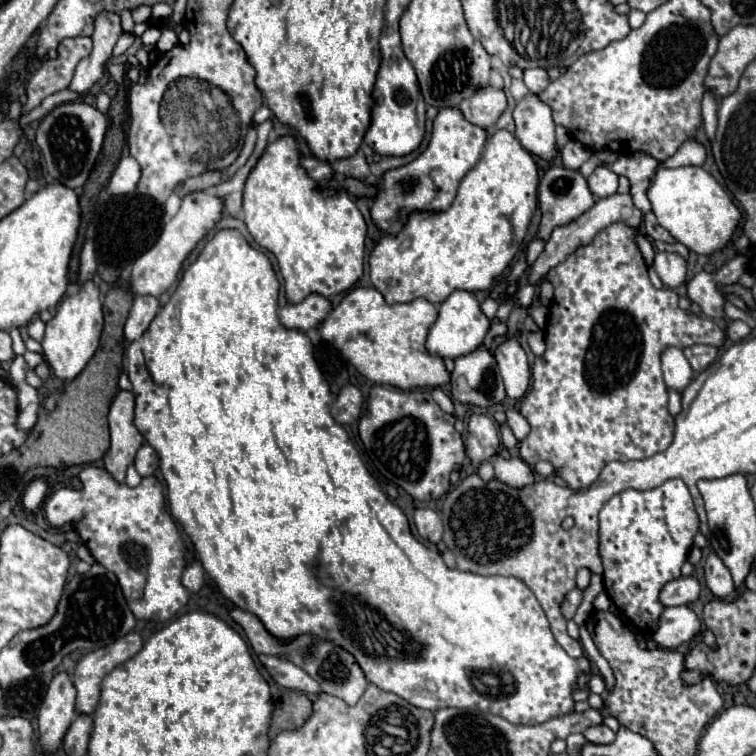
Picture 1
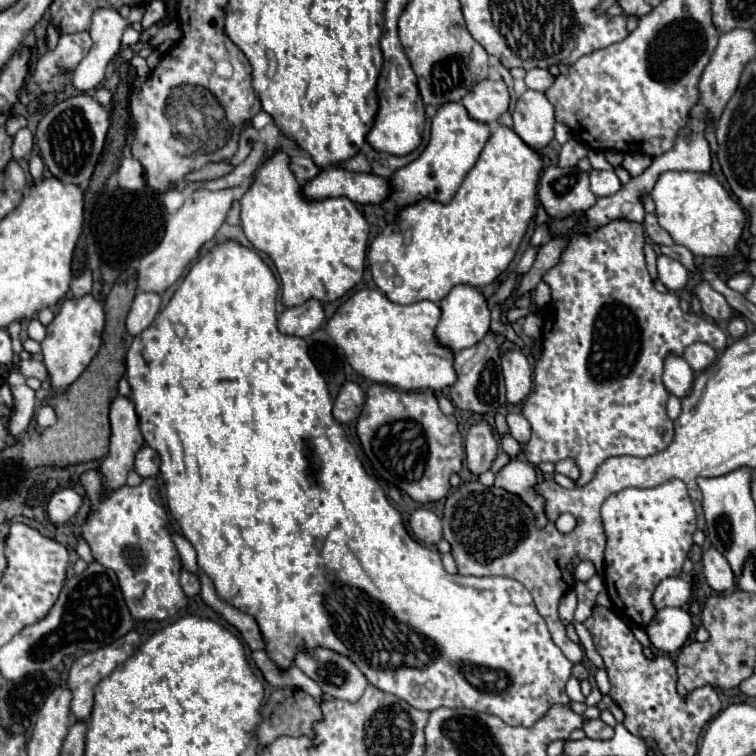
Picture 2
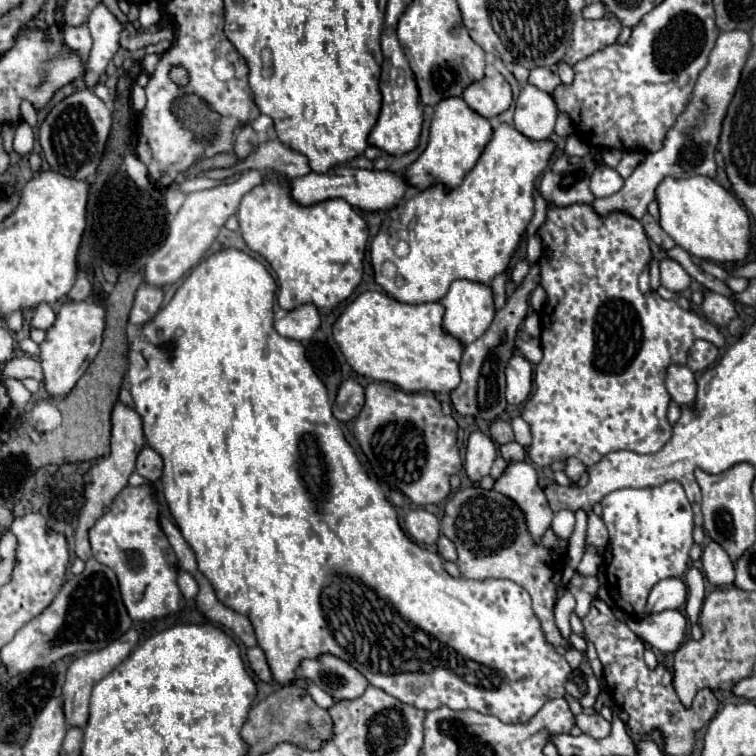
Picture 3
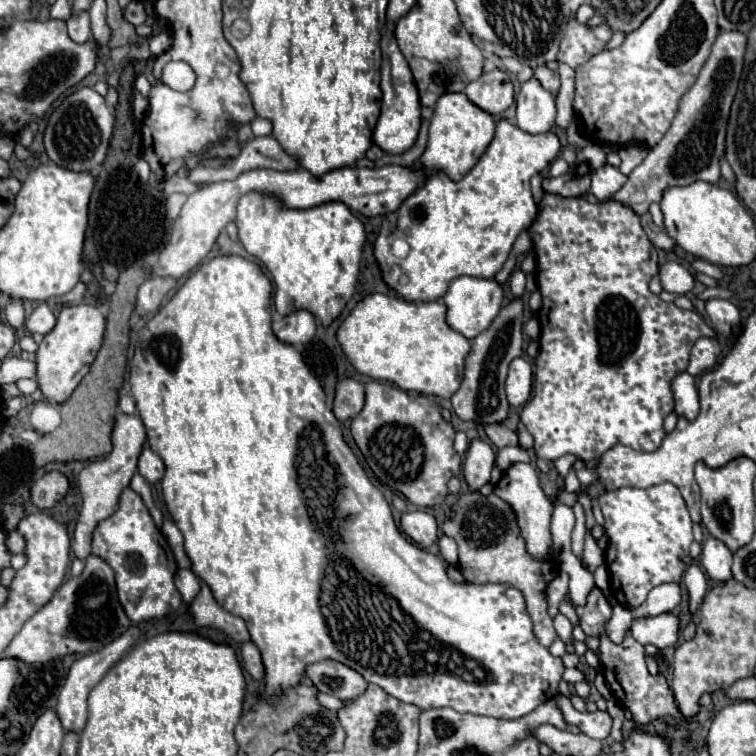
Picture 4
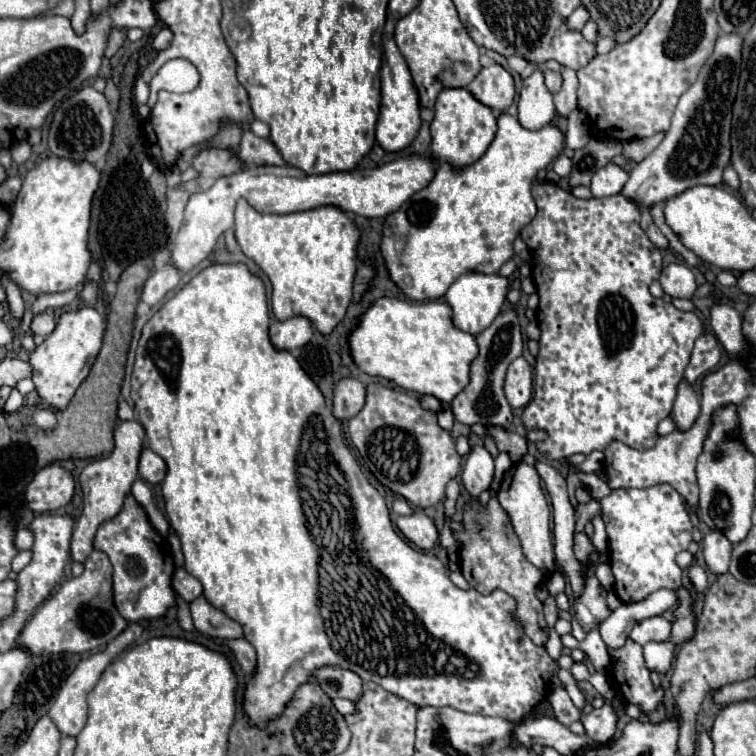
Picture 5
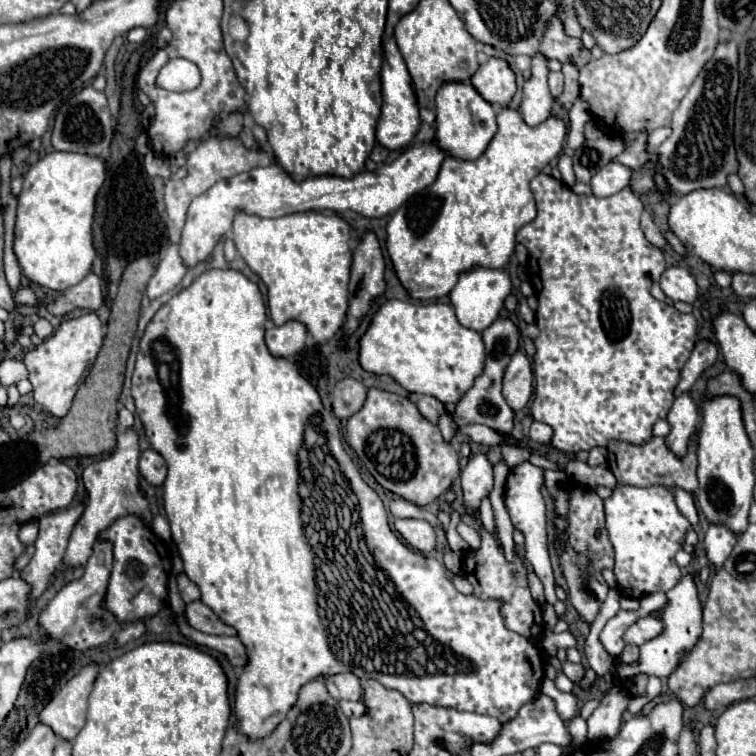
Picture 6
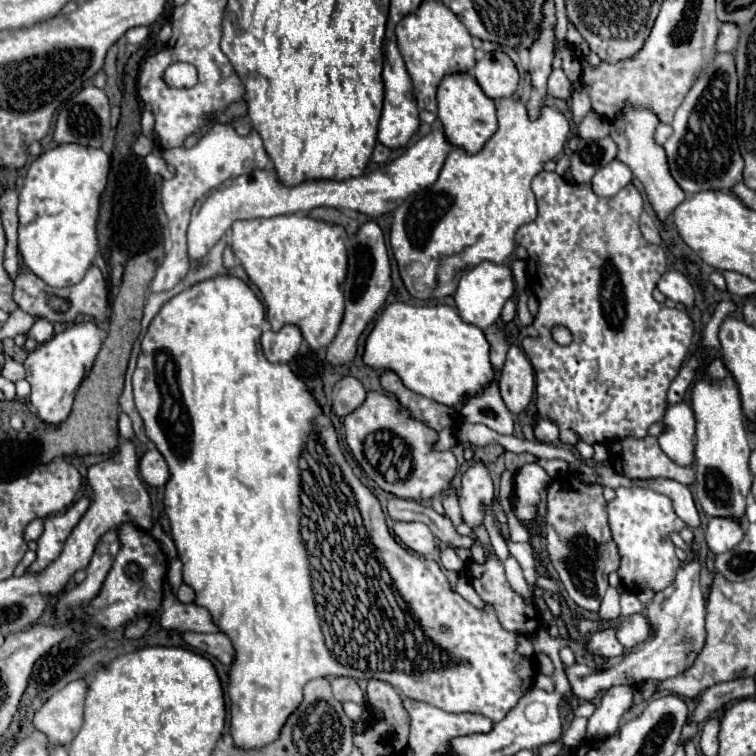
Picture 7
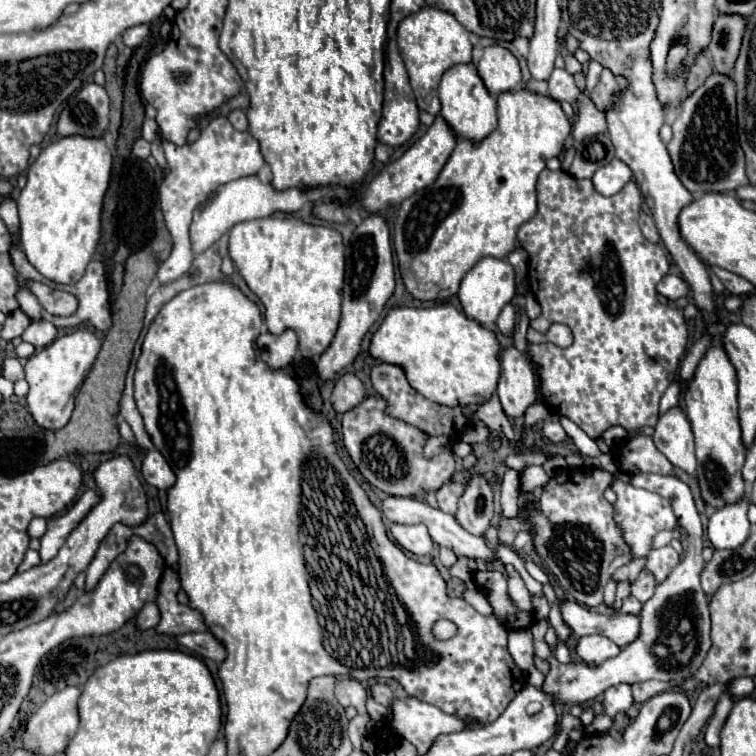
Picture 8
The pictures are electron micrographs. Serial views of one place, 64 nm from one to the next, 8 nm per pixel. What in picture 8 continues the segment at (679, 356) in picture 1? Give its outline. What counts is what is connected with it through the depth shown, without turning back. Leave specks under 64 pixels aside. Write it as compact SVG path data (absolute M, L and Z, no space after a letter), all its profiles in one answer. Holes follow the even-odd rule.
M670 408L660 416L654 436L656 448L678 468L688 472L696 480L696 456L694 456L694 436L686 414L682 408Z

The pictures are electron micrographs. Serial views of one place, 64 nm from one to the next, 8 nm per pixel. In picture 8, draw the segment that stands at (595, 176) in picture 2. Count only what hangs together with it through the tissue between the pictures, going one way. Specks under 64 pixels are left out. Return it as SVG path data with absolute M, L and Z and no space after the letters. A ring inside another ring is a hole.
M614 158L612 162L608 162L606 166L602 166L600 170L594 172L592 182L594 188L604 194L604 196L614 196L616 192L620 192L624 188L624 184L632 178L632 170L618 158Z

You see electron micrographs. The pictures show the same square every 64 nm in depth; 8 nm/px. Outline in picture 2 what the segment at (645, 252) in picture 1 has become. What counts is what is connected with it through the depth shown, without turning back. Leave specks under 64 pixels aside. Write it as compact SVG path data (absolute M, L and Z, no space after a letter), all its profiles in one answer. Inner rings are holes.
M646 244L646 265L647 269L649 270L649 274L653 280L657 279L657 255L654 254L654 250L652 250L652 246L650 244Z

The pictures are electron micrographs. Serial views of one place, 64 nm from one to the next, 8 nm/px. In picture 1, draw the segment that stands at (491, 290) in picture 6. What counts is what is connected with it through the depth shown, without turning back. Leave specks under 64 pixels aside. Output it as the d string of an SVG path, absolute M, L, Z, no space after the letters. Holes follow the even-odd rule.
M454 290L442 304L440 304L440 314L438 320L434 322L434 326L430 328L428 340L426 340L426 348L442 358L456 358L462 354L472 352L476 346L482 344L488 328L490 328L490 320L486 318L486 314L480 310L480 302L476 300L476 296L468 290Z

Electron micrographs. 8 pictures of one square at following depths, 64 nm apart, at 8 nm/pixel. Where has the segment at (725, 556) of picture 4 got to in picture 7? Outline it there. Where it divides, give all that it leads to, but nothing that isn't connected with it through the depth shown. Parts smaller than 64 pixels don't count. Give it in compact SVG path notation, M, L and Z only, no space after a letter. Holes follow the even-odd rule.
M732 516L710 518L706 528L706 544L712 550L712 554L732 550L736 544L740 544L742 538L744 538L744 526L740 518Z

